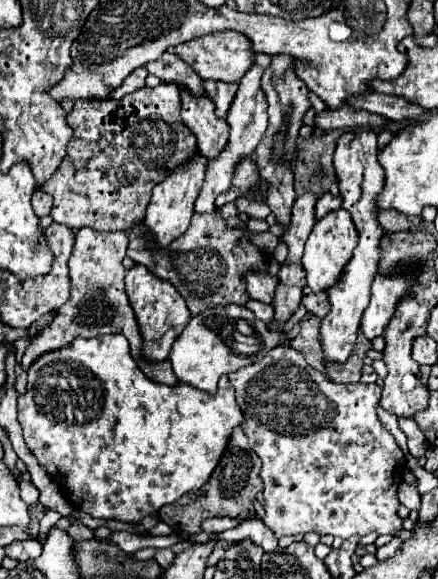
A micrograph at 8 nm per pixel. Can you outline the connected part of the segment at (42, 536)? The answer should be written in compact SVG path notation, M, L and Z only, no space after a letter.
M53 510L46 511L44 517L40 521L38 540L41 544L44 543L51 527L54 526L60 518L61 515L58 512Z

